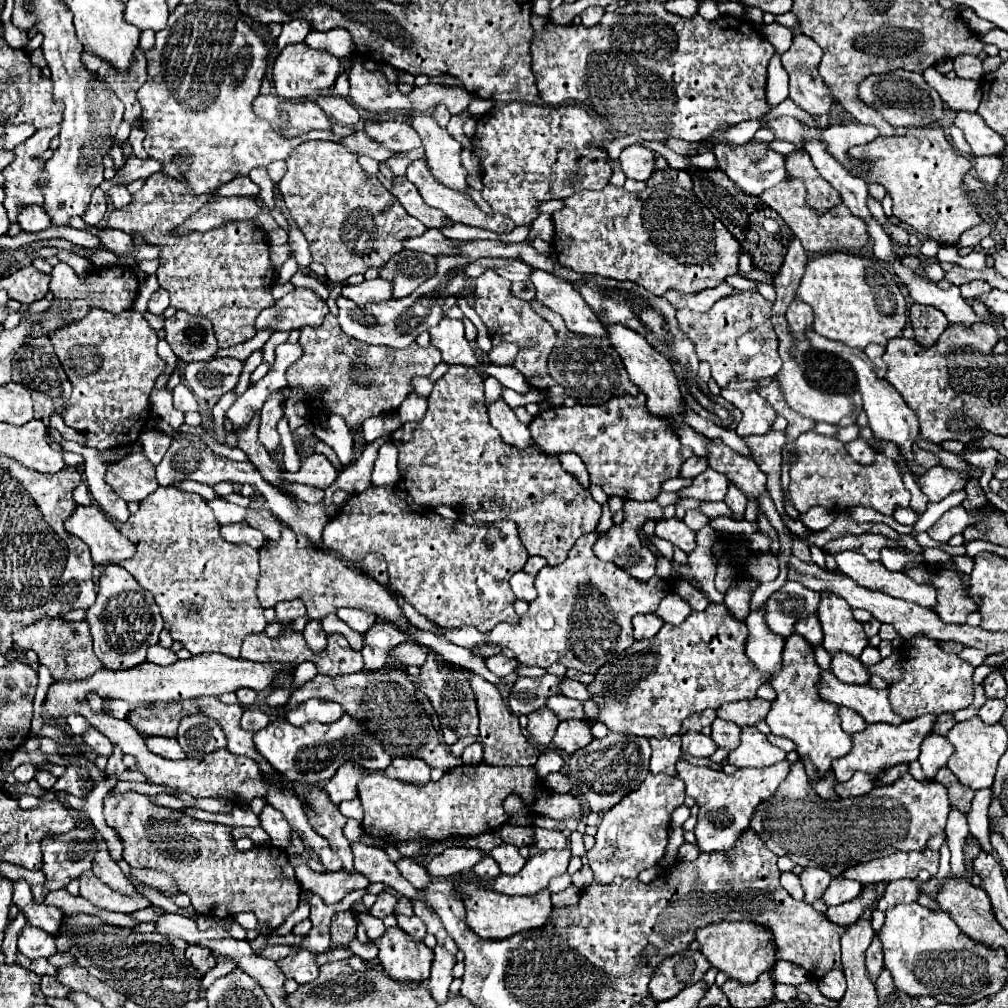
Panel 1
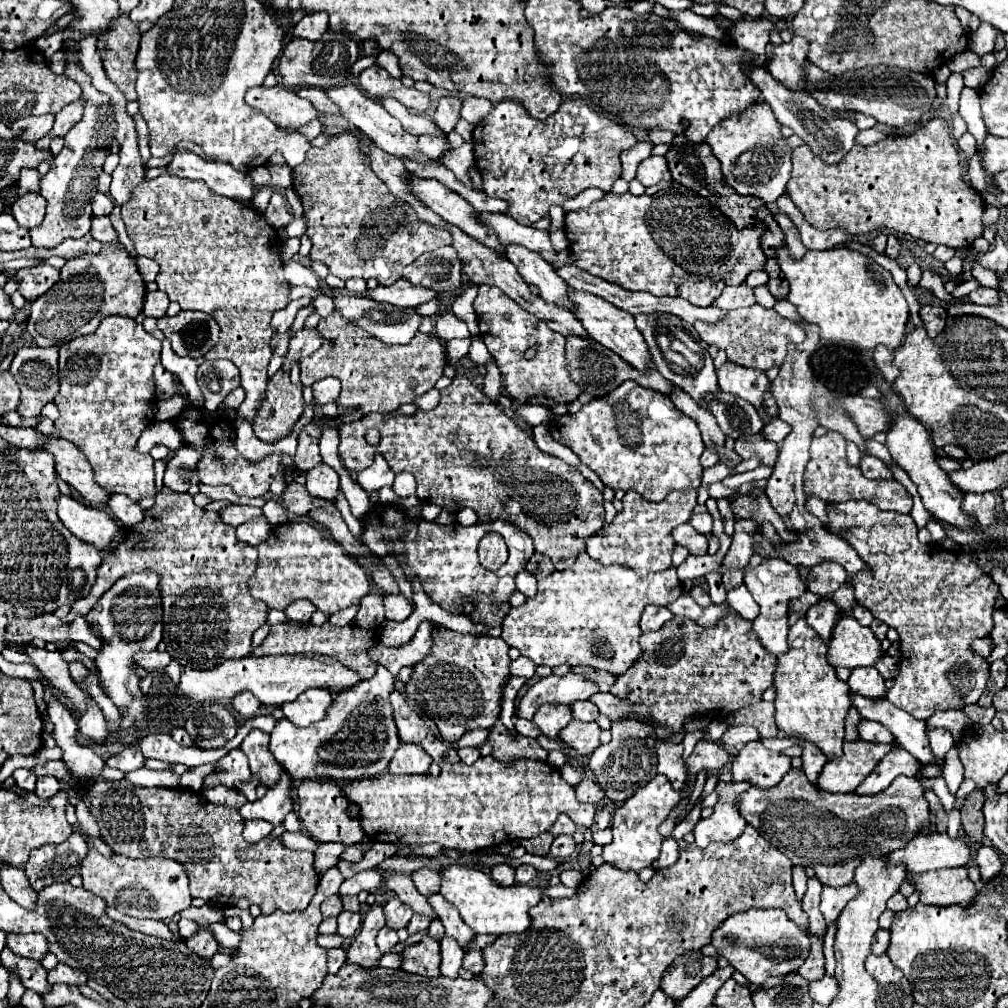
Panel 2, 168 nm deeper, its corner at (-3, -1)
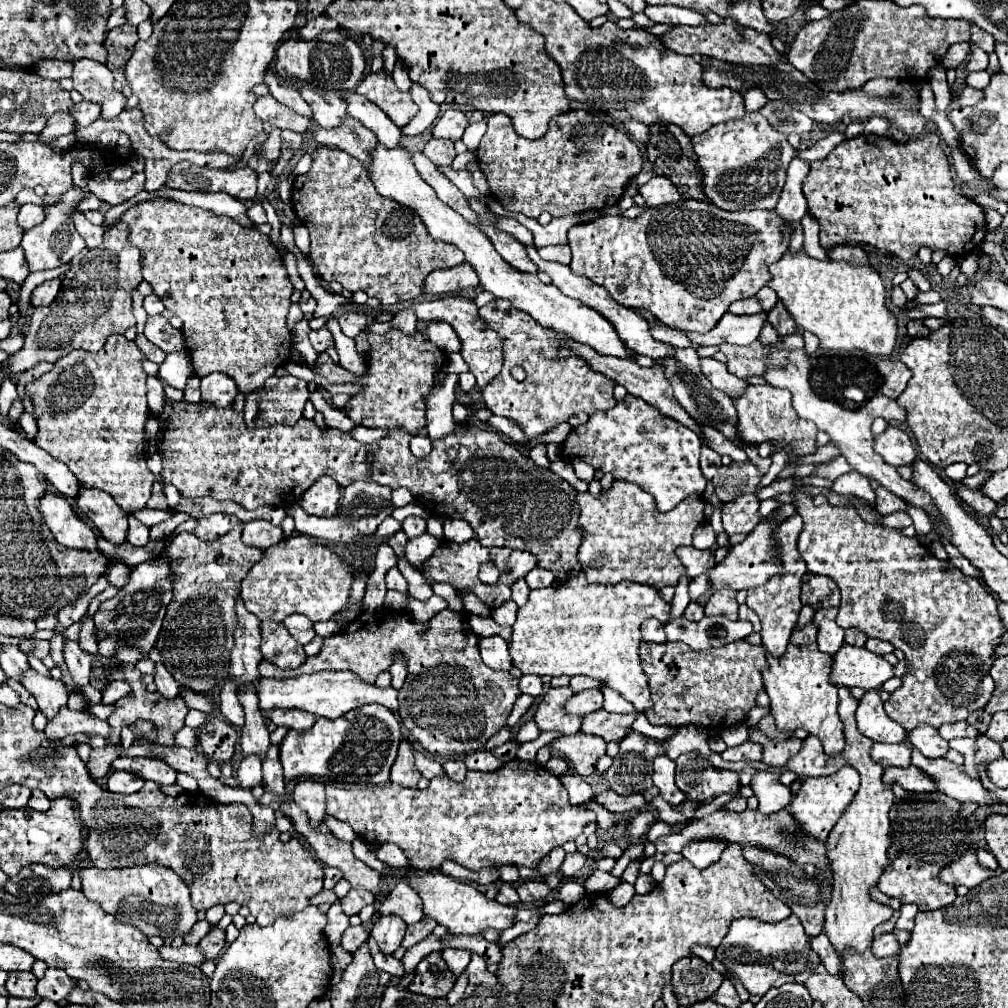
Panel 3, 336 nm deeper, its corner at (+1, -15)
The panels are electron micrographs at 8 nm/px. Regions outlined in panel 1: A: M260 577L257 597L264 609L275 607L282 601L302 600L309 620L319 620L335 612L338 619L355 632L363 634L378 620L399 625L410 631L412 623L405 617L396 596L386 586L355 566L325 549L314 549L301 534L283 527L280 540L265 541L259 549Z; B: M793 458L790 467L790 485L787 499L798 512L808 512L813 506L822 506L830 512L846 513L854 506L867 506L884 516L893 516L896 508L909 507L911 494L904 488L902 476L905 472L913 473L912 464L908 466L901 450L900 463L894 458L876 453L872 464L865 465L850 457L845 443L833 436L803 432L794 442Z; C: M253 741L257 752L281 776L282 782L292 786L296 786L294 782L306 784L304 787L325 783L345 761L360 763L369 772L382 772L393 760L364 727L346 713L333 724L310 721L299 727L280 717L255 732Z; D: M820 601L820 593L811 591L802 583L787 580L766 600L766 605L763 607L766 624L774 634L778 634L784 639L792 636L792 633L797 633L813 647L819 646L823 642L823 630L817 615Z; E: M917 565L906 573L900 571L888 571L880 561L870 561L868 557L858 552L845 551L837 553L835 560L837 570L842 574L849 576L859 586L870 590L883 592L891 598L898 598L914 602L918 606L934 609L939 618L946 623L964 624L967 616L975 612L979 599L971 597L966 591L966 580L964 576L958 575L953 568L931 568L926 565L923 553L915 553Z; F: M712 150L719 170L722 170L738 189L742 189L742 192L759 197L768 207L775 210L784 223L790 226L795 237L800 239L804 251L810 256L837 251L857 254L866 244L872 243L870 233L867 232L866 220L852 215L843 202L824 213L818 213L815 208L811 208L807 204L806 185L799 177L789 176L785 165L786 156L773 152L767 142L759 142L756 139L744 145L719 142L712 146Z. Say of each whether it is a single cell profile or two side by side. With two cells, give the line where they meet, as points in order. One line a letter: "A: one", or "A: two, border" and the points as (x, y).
A: two, border (333, 611), (337, 607), (343, 606), (359, 608), (369, 611), (378, 619)
B: one
C: one
D: two, border (816, 613), (810, 613), (800, 619), (793, 626), (795, 632)
E: two, border (904, 573), (915, 581), (928, 582), (934, 586), (936, 591), (934, 608)
F: two, border (787, 173), (783, 179), (768, 187), (759, 197)

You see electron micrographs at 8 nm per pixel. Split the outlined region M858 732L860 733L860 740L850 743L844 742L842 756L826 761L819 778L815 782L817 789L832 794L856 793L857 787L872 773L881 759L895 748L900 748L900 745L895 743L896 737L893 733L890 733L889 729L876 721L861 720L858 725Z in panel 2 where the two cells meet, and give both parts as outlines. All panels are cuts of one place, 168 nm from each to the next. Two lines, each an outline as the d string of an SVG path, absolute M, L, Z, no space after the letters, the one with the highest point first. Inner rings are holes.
M861 720L858 725L858 732L860 733L860 740L869 743L891 745L896 742L893 733L890 733L889 729L876 721Z
M862 740L844 742L842 756L826 761L815 787L832 794L856 793L857 787L872 773L881 759L895 748L900 748L900 745Z

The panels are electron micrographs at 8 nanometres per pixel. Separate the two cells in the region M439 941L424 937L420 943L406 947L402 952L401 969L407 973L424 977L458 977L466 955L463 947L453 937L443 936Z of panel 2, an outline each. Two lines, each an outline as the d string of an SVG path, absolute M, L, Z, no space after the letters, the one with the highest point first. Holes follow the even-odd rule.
M424 937L420 943L406 947L402 952L401 969L407 973L424 977L441 976L441 948L439 941L433 937Z
M443 936L440 941L442 958L440 965L441 976L450 977L451 979L456 978L466 953L453 937Z

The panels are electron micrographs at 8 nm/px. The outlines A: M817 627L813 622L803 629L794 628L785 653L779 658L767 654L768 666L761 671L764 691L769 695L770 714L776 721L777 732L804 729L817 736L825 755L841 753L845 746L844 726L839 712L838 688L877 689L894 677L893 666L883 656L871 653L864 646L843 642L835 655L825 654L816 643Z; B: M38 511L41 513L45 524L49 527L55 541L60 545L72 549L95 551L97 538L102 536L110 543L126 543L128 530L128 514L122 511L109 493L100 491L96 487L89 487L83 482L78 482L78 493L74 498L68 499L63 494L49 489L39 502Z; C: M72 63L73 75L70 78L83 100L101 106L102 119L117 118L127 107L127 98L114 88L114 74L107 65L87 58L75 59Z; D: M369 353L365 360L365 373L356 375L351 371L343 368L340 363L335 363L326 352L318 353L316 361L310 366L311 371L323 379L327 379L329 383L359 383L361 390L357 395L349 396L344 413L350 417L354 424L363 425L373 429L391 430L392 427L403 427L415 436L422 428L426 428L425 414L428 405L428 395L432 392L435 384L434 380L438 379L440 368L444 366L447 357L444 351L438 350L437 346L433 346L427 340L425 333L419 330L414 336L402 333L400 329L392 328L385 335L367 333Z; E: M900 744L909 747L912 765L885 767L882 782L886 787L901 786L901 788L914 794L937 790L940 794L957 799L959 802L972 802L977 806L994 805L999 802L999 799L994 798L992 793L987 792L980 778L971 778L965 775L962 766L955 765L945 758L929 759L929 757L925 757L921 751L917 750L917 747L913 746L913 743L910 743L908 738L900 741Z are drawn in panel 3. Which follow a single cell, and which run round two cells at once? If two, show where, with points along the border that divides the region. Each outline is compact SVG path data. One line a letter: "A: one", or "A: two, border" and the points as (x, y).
A: two, border (832, 656), (829, 680), (837, 688)
B: two, border (72, 501), (72, 506), (76, 511), (99, 534)
C: one
D: one
E: two, border (912, 765), (922, 770), (934, 783), (936, 789)

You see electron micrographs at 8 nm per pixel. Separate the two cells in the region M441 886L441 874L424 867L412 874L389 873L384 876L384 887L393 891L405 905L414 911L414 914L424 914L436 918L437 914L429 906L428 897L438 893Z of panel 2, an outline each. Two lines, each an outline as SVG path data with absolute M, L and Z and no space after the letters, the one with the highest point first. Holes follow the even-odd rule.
M424 867L410 874L413 885L421 893L421 896L428 898L431 894L438 893L441 886L441 874Z
M389 873L384 876L384 887L393 891L402 903L409 905L414 914L424 914L432 919L437 917L433 908L429 906L428 898L421 896L416 885L413 885L410 874Z

